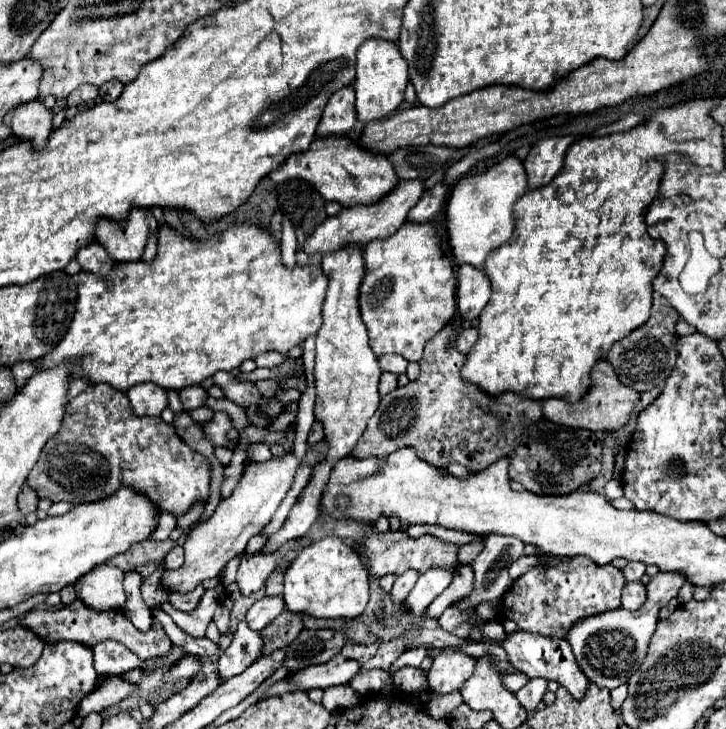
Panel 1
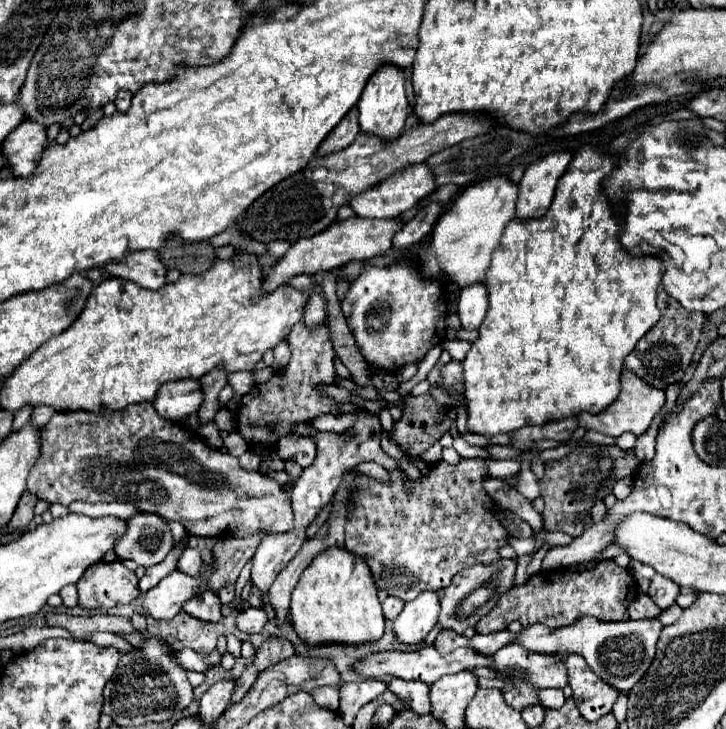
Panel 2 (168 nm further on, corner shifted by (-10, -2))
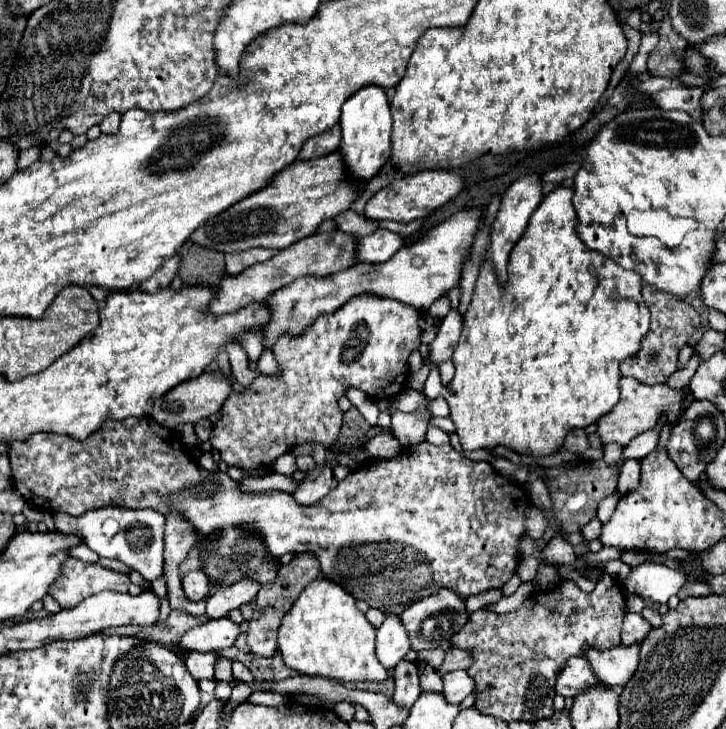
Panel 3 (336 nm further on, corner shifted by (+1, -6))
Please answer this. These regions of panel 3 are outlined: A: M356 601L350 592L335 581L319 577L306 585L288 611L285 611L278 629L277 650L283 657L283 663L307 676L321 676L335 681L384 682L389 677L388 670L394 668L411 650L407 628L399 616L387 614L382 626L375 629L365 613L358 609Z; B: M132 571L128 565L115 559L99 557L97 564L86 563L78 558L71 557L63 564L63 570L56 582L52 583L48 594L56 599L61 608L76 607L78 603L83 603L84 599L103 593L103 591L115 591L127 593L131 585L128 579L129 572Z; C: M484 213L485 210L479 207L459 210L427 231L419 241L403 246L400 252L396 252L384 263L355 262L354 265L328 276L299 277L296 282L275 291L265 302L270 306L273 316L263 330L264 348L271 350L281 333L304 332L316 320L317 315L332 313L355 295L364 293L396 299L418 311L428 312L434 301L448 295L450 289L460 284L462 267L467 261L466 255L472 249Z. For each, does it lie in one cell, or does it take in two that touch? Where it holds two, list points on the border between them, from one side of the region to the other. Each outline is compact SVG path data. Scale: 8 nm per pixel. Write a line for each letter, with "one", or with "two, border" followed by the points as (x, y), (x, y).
A: two, border (377, 630), (374, 638), (374, 651), (376, 658), (387, 670)
B: two, border (97, 564), (112, 569), (126, 574)
C: one

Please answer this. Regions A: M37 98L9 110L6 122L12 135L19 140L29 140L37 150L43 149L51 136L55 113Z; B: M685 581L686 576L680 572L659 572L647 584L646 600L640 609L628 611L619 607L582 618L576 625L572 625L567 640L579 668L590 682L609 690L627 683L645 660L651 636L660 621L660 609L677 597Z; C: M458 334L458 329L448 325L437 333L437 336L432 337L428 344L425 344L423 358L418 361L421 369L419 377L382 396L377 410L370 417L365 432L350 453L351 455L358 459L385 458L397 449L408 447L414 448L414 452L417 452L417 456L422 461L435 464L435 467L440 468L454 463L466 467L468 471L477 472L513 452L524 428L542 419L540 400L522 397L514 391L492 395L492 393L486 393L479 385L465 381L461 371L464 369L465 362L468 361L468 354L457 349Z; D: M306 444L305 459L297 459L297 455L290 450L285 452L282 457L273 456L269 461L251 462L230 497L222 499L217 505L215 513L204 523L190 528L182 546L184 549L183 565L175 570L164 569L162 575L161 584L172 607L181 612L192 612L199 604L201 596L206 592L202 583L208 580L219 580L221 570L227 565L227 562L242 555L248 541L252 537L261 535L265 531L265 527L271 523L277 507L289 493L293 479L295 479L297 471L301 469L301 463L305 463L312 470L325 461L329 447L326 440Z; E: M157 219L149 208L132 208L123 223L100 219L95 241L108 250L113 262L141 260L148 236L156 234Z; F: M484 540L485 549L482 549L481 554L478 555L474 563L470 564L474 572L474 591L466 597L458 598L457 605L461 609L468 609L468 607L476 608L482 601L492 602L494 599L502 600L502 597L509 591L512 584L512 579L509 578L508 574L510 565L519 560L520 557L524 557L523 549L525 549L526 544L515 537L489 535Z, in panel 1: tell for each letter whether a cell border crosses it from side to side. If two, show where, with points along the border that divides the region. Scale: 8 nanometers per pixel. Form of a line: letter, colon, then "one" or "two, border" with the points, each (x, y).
A: one
B: one
C: one
D: two, border (201, 585), (198, 584), (192, 590), (186, 592), (166, 591)
E: one
F: one

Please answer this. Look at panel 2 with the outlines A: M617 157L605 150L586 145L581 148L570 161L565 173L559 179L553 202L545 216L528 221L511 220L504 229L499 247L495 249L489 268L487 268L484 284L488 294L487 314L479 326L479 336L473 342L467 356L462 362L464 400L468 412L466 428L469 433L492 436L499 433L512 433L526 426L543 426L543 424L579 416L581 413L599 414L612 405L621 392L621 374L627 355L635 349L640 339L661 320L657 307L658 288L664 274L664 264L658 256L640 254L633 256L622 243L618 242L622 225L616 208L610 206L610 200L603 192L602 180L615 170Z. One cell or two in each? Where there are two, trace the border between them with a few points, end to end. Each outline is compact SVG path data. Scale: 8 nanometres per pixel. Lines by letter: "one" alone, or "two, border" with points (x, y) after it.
A: one

